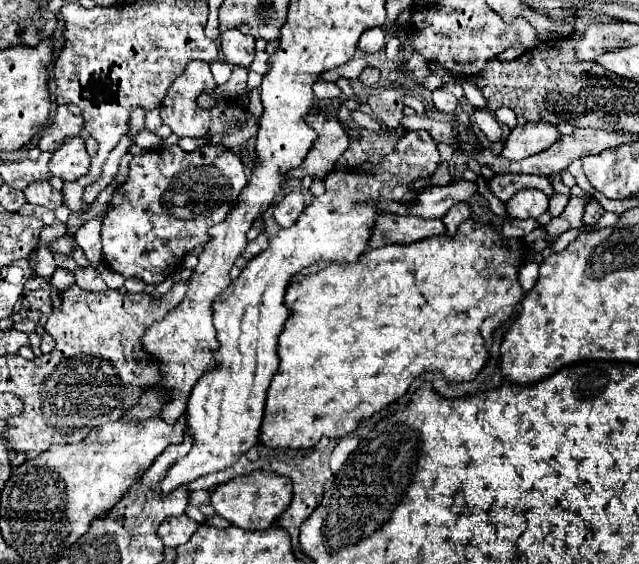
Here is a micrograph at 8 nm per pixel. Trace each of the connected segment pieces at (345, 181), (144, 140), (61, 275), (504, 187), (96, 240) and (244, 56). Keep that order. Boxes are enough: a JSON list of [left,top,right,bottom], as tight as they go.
[[161,130,441,496],[135,132,163,150],[52,268,75,292],[487,174,553,202],[75,214,103,262],[221,28,255,68]]

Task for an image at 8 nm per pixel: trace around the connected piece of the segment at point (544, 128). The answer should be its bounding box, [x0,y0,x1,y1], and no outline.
[501,122,561,160]

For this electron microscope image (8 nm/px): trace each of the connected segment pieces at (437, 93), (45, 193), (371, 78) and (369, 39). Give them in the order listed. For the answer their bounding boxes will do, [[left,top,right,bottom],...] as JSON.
[[433,90,457,114],[23,180,63,210],[359,66,381,86],[359,28,385,52]]

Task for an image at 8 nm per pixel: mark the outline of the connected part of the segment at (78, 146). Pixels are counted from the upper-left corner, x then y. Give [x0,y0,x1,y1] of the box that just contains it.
[49,136,89,180]

